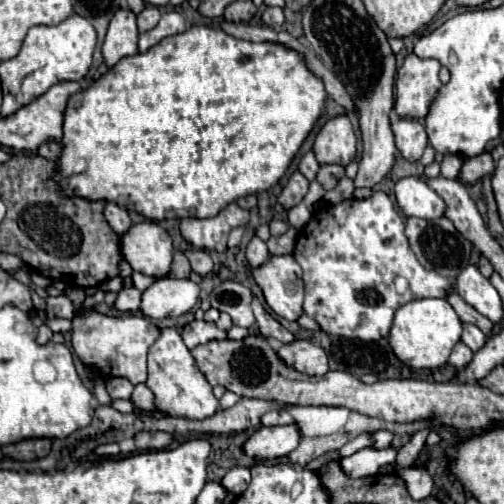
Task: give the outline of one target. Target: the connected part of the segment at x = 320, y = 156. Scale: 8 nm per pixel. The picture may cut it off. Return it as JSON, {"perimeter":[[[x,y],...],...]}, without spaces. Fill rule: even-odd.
{"perimeter":[[[338,115],[338,117],[328,119],[324,123],[324,127],[320,129],[320,133],[316,135],[316,141],[314,141],[314,155],[316,155],[320,165],[338,163],[338,165],[346,167],[350,161],[356,159],[356,133],[354,133],[352,123],[350,123],[350,119],[346,115]]]}

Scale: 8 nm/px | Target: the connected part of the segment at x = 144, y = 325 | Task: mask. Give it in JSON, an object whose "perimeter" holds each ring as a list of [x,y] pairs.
{"perimeter":[[[80,309],[74,311],[72,319],[72,345],[80,361],[88,367],[94,367],[102,379],[110,377],[126,377],[132,385],[146,381],[146,353],[148,347],[158,339],[160,329],[146,321],[142,315],[102,315],[96,309]]]}

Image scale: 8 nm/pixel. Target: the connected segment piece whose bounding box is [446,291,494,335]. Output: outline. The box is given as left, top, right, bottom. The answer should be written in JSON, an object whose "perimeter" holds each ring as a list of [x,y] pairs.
{"perimeter":[[[450,291],[448,293],[448,297],[446,297],[448,301],[450,301],[450,305],[454,307],[454,311],[458,313],[458,317],[462,319],[462,323],[472,323],[472,325],[476,325],[476,327],[480,327],[482,331],[484,331],[484,335],[488,335],[490,331],[492,331],[492,327],[494,327],[494,323],[492,321],[488,321],[484,315],[480,315],[474,307],[470,307],[456,291]]]}

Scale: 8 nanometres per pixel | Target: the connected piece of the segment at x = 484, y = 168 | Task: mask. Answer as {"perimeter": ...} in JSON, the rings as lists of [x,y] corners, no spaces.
{"perimeter":[[[484,151],[484,153],[476,155],[476,157],[464,159],[464,165],[460,169],[458,181],[466,183],[466,185],[474,185],[478,179],[490,175],[494,169],[496,169],[496,163],[494,163],[492,155],[488,151]]]}

